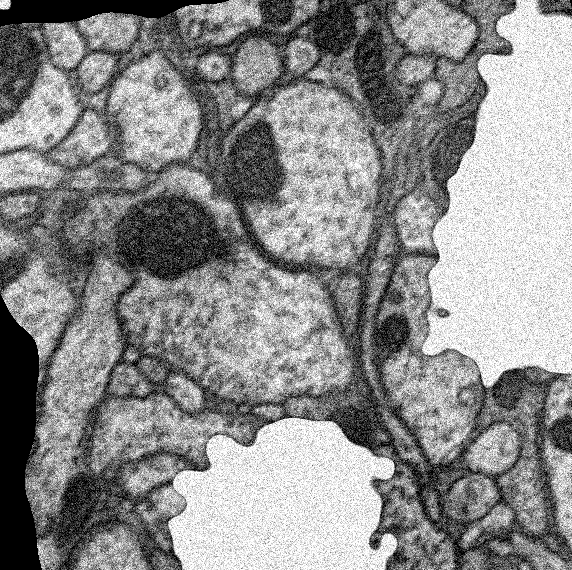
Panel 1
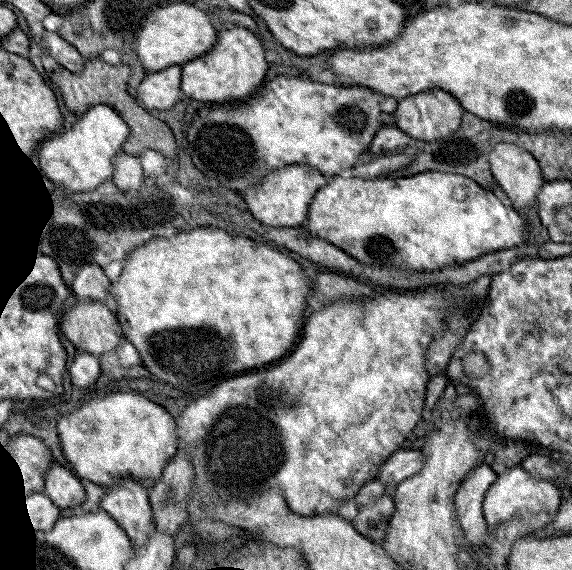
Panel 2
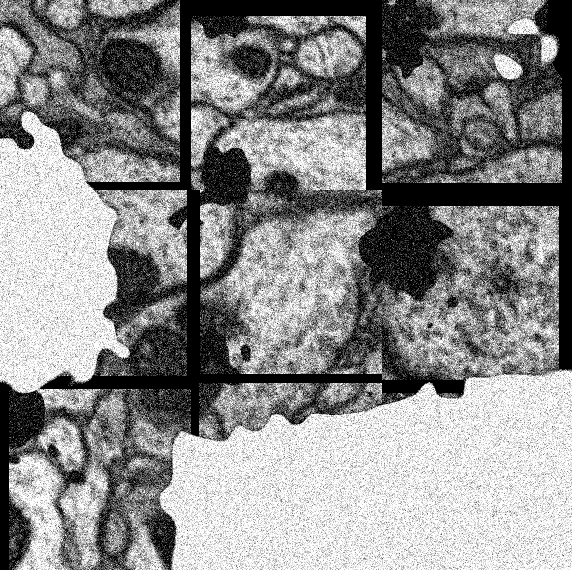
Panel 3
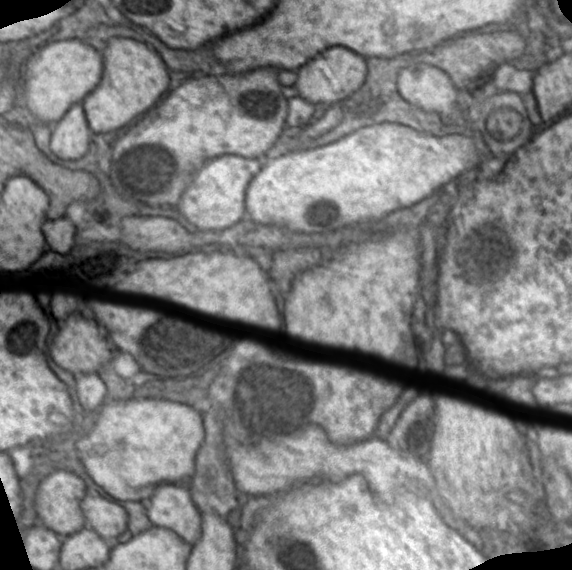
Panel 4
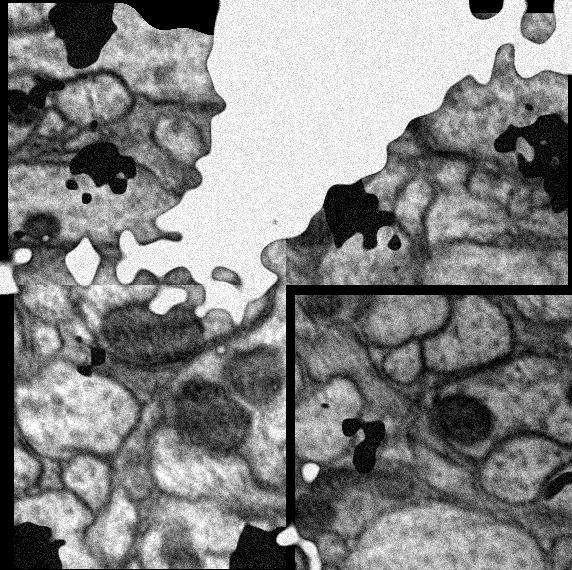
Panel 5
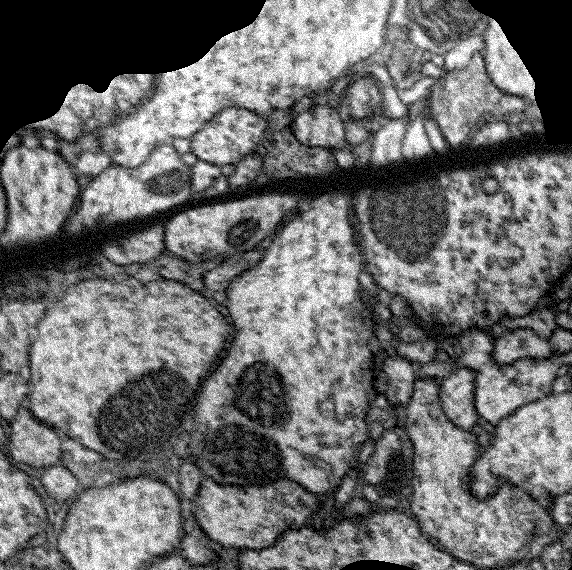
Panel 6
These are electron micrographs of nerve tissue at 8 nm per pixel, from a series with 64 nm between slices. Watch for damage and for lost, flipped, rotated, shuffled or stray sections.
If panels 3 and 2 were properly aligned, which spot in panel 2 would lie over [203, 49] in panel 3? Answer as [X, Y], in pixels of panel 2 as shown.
[301, 108]

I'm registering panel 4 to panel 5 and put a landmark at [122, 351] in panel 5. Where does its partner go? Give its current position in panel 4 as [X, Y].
[167, 368]

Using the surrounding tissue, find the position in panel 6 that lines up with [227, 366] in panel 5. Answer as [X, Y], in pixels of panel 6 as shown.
[227, 402]

